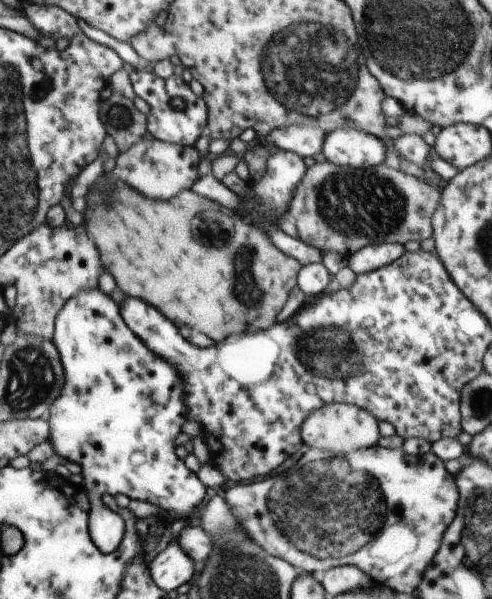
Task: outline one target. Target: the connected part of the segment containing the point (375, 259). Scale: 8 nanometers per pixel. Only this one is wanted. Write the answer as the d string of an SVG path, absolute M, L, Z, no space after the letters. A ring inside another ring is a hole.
M386 242L384 244L368 245L354 253L348 259L348 264L356 275L369 273L392 264L404 254L404 251L406 251L406 248L403 244Z

